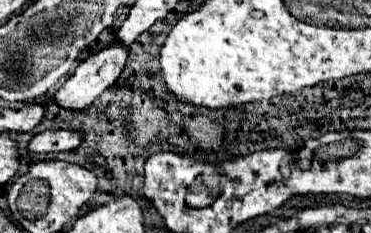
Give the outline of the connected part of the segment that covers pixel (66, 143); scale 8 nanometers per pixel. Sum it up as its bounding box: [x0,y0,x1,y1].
[28,129,82,153]

